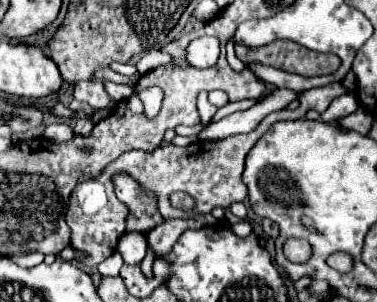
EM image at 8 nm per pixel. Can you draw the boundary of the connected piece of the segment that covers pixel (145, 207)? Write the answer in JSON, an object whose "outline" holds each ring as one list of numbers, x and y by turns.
{"outline":[[125,171,113,175,115,194,129,208,127,233,129,231,151,231,163,221,157,209,157,195,141,189,139,183]]}

